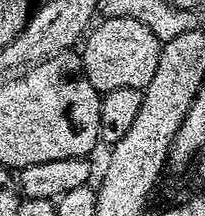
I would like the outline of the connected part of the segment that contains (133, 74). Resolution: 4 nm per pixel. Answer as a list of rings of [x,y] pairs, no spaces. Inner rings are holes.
[[[106,17],[100,21],[87,32],[80,45],[82,73],[88,83],[92,83],[99,95],[116,91],[116,87],[145,89],[148,83],[152,83],[152,75],[156,75],[156,63],[160,63],[163,42],[152,35],[152,31],[148,31],[140,19]]]

